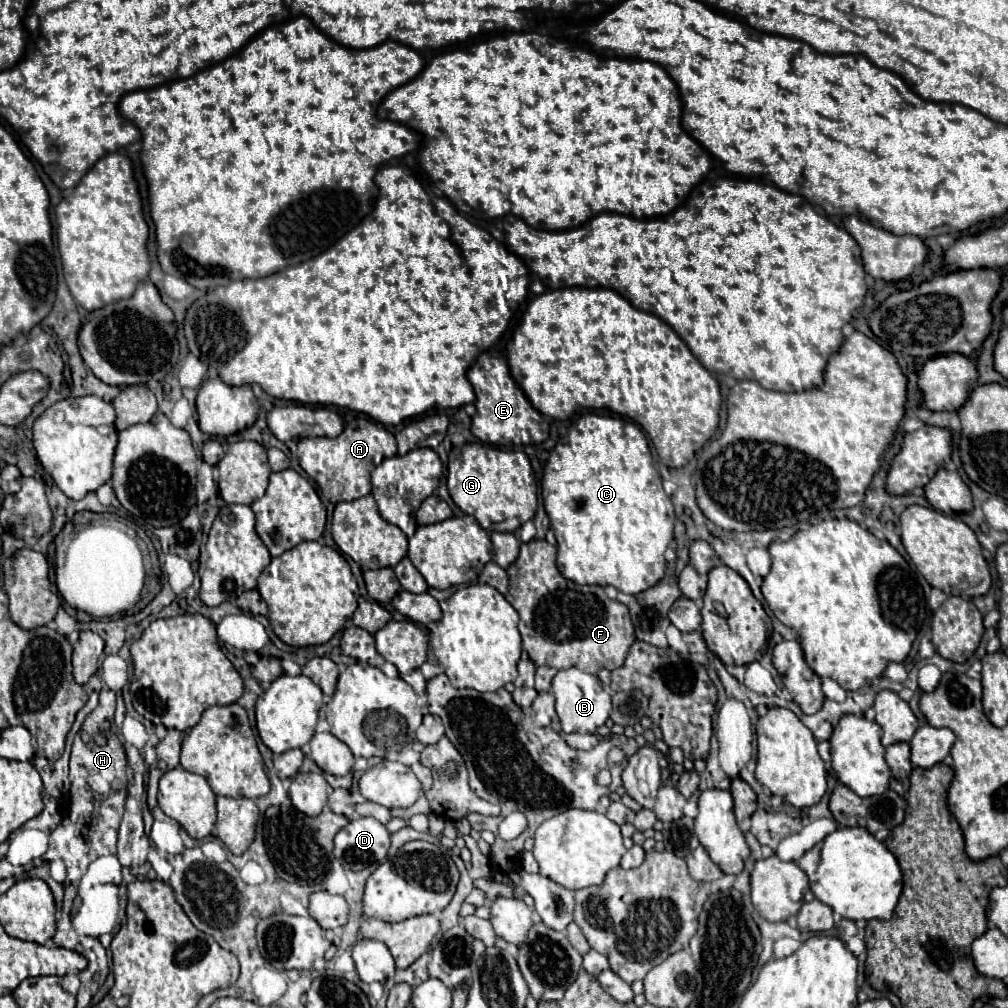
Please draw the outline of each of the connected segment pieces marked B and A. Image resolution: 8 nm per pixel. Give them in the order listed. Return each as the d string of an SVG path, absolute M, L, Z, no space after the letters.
M578 668L560 670L552 678L552 692L556 696L556 712L558 712L562 730L566 734L570 734L570 732L578 732L578 734L596 732L596 728L602 726L610 716L610 710L612 710L610 692L608 692L608 688L604 688L600 678L594 674L580 672Z
M352 420L336 438L304 438L298 442L296 458L302 470L318 484L322 494L332 502L356 500L370 494L370 472L386 456L396 454L394 436L374 420Z

